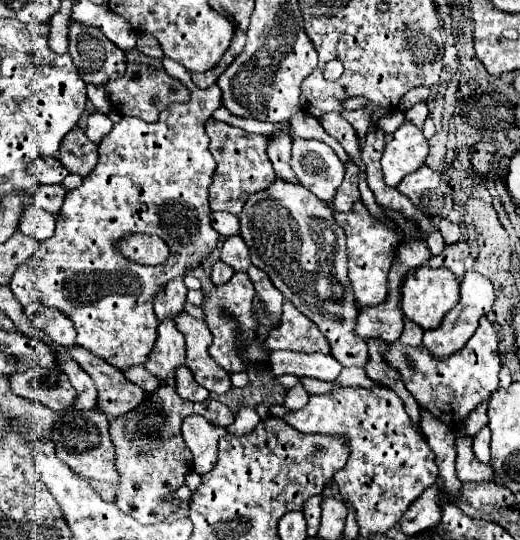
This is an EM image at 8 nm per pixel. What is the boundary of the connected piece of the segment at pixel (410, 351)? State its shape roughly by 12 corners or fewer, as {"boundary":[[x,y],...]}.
{"boundary":[[485,316],[469,342],[439,360],[391,342],[419,406],[461,430],[499,388],[497,326]]}

